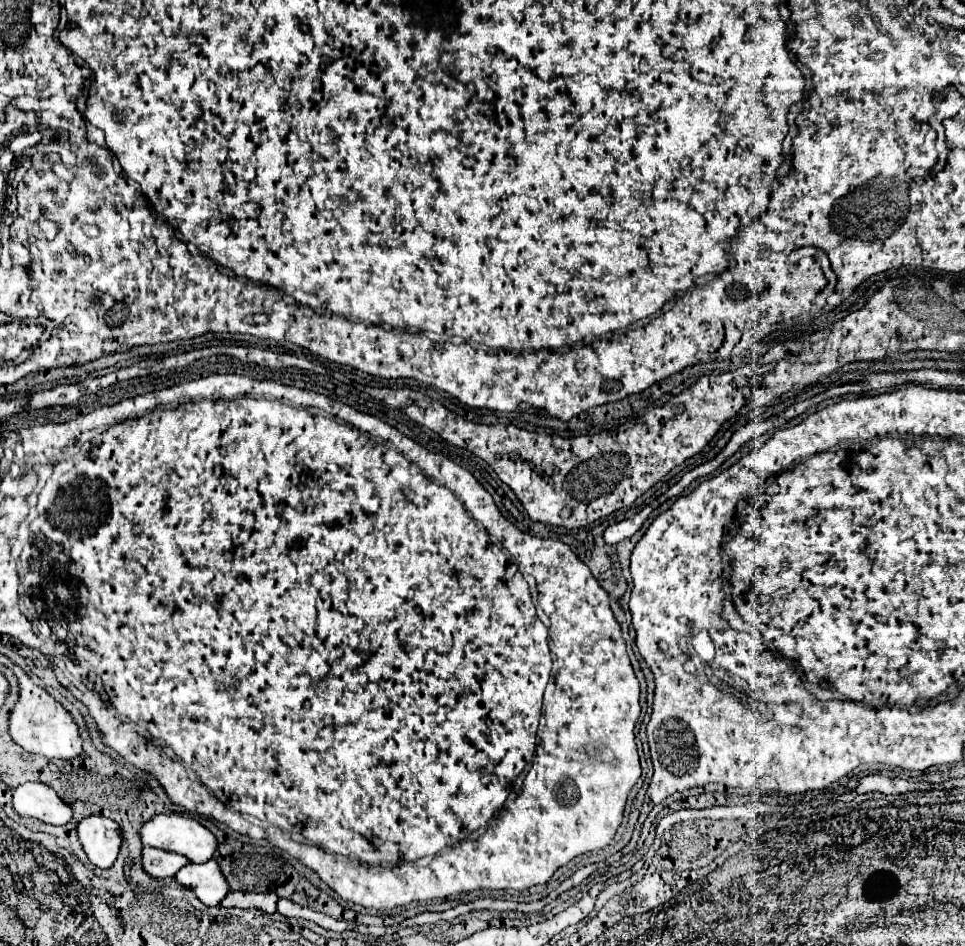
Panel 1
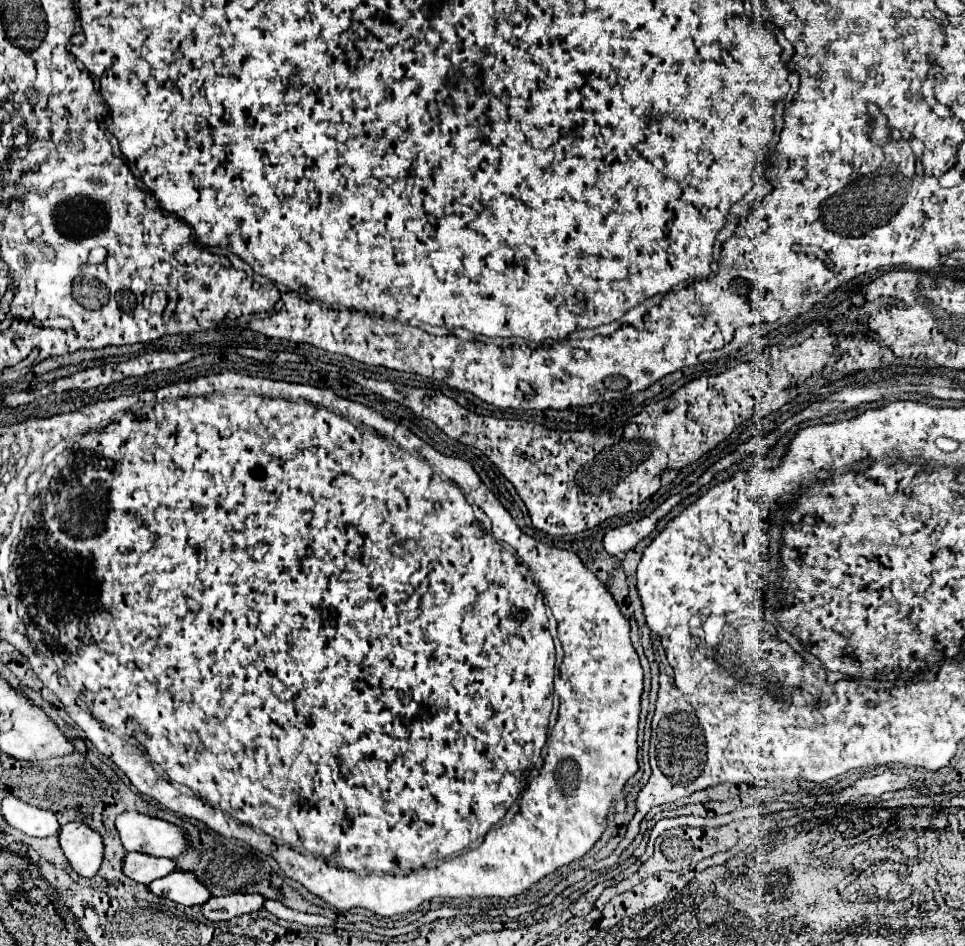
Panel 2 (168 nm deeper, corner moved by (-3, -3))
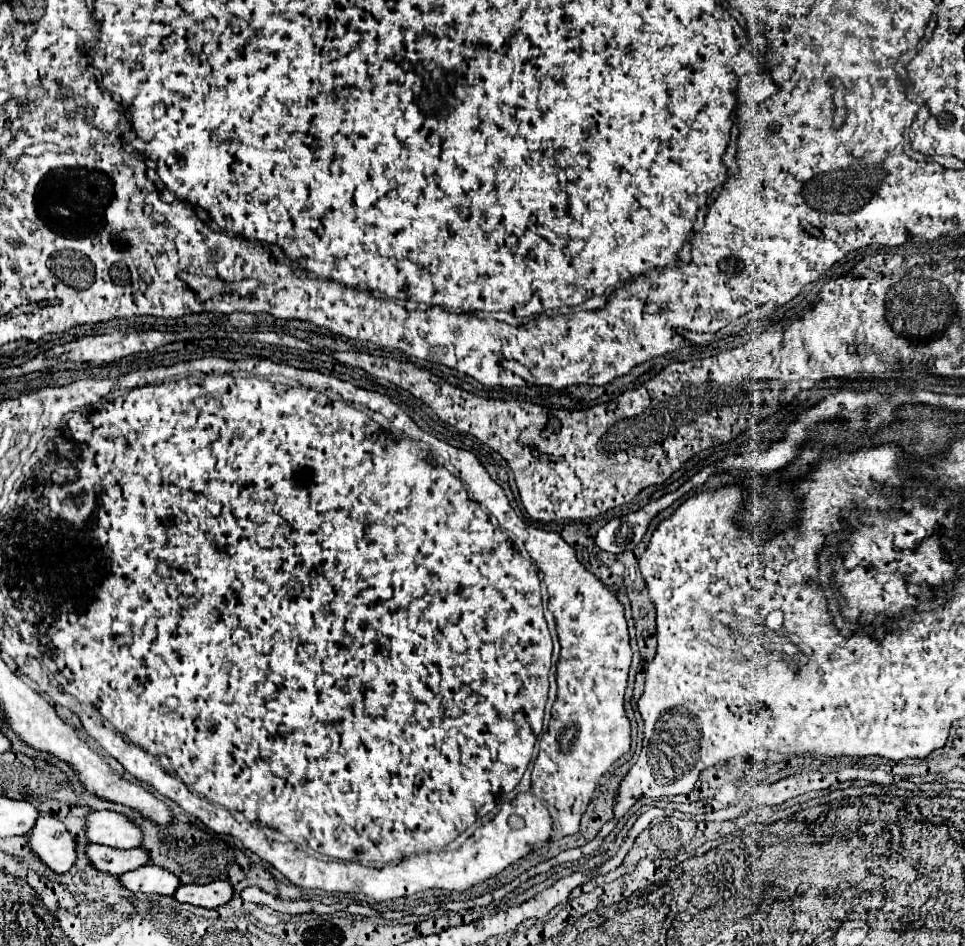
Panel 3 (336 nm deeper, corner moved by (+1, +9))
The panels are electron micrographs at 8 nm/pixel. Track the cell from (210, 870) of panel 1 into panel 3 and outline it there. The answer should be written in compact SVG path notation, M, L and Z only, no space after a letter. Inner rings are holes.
M145 864L137 870L125 872L119 876L119 882L129 890L129 892L143 892L143 894L163 894L171 896L175 888L179 886L177 876L171 872L165 872L157 866Z

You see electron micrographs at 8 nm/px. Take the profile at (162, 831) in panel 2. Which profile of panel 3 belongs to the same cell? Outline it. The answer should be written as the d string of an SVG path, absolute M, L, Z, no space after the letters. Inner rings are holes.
M91 812L85 820L85 838L93 844L105 844L111 848L139 848L141 844L141 830L117 812Z

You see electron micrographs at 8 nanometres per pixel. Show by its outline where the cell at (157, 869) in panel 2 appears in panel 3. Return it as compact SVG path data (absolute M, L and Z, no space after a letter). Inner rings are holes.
M89 844L85 848L85 854L87 854L87 858L95 870L107 872L111 876L121 876L129 870L141 868L149 860L147 852L141 848L119 850L119 848L105 848L99 844Z

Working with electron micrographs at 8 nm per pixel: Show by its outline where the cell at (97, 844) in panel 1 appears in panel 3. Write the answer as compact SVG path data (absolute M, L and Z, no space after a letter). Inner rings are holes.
M39 814L35 826L27 834L27 846L55 874L63 874L73 866L73 838L59 820L53 820L53 816Z

